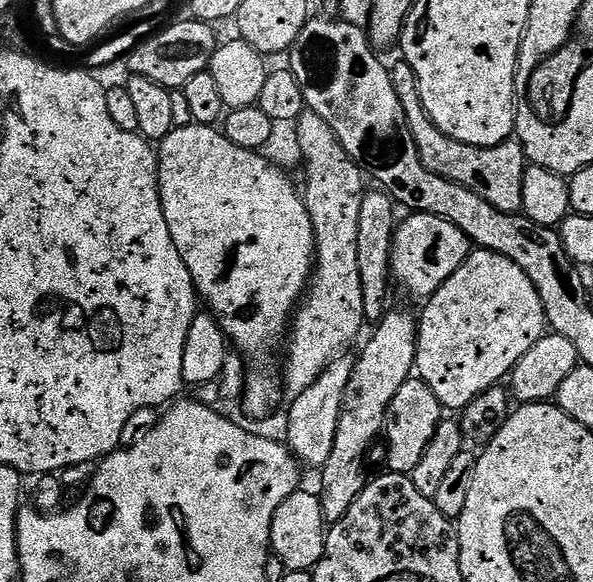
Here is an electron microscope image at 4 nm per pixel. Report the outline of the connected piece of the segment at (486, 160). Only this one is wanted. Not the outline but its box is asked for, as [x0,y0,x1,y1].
[390,62,526,213]

